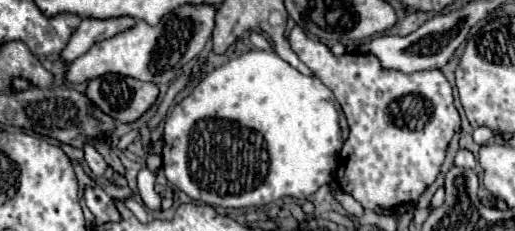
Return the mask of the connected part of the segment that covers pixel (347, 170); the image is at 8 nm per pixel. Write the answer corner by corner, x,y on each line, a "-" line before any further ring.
295,26
289,34
289,42
293,52
313,72
313,76
319,78
327,88
331,88
347,116
349,138
343,144
337,168
337,182
343,188
343,192
351,194
367,210
393,208
399,204
417,202
425,188
435,182
445,160
447,146
461,124
459,112
453,102
453,90
445,76
441,76
439,70
409,74
399,70
387,70
379,64
379,58
371,54
333,56
325,44
311,40
299,26

